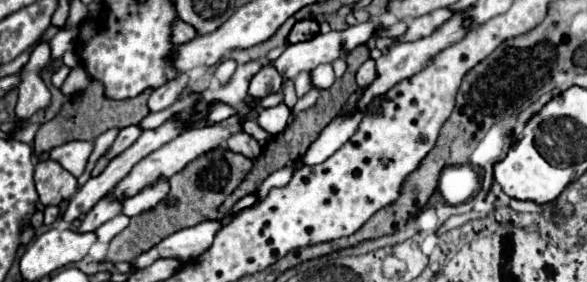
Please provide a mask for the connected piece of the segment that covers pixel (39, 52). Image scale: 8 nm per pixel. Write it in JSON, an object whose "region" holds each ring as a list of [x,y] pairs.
{"region":[[[40,41],[32,53],[28,63],[20,69],[20,97],[16,105],[16,115],[20,119],[32,117],[36,111],[46,109],[50,105],[50,91],[44,85],[40,73],[50,63],[50,43]]]}

